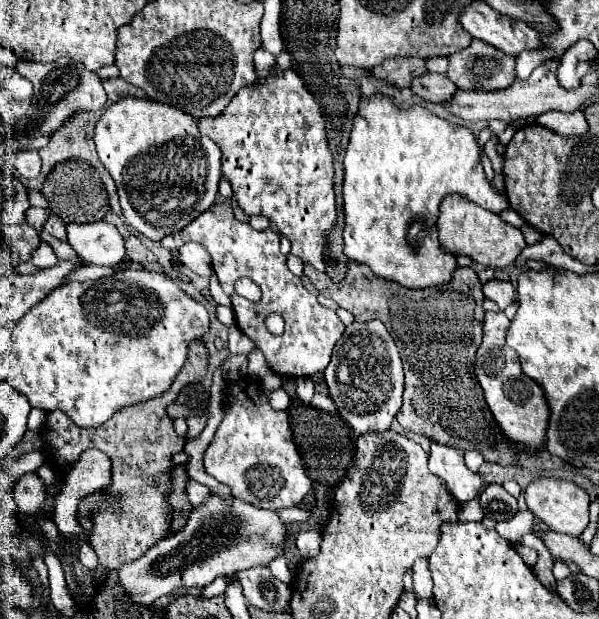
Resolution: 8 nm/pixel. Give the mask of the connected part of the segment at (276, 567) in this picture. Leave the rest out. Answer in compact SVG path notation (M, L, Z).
M285 557L273 559L273 561L269 563L269 569L271 569L271 573L273 573L279 581L283 581L283 583L289 583L289 581L291 581L291 571L289 571L289 567L287 567Z

